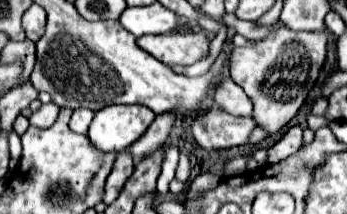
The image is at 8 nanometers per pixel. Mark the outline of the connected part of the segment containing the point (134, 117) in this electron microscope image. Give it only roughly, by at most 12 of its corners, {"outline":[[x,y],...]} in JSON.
{"outline":[[109,105],[95,113],[89,141],[125,151],[153,123],[143,105]]}

